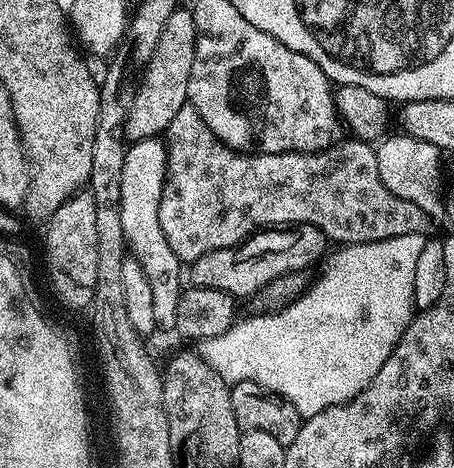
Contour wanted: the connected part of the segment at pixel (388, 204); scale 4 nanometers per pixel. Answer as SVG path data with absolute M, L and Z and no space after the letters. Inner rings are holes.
M186 104L170 119L166 144L166 179L158 223L162 223L170 251L182 263L202 259L206 251L239 245L265 227L313 225L328 236L329 242L346 246L398 235L427 238L434 225L422 207L398 199L382 183L375 148L366 141L344 139L318 153L241 155L223 145L196 108Z

